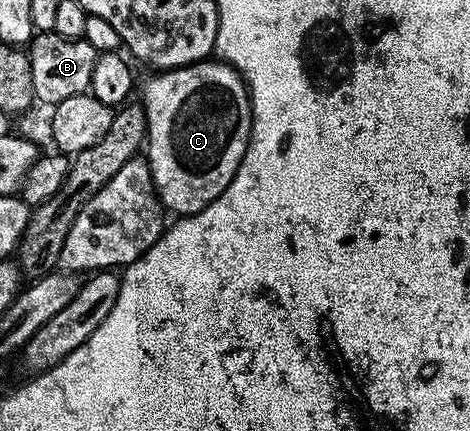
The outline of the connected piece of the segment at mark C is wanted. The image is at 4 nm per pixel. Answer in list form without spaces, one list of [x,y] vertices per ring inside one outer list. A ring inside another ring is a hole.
[[[220,59],[196,61],[195,64],[184,65],[181,69],[166,69],[154,72],[152,76],[153,78],[145,85],[143,104],[145,106],[145,114],[147,115],[147,127],[149,128],[149,136],[147,138],[147,150],[149,149],[149,153],[147,152],[147,160],[149,170],[153,176],[153,185],[157,188],[157,198],[160,199],[162,206],[170,214],[172,214],[171,212],[177,213],[173,215],[198,213],[203,211],[203,207],[210,205],[223,192],[231,183],[235,171],[239,171],[239,163],[249,146],[251,123],[253,122],[253,104],[249,101],[249,87],[245,84],[245,80],[241,78],[241,74],[232,65],[227,65]]]

